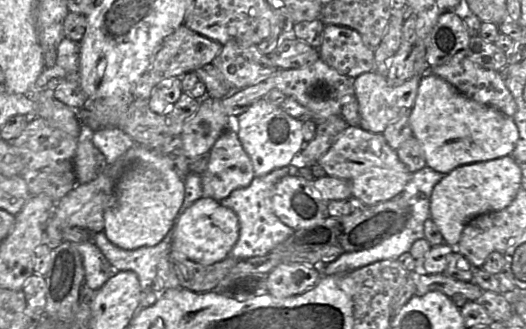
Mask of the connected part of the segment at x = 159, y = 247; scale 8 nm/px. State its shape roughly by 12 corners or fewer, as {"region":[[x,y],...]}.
{"region":[[174,226],[155,246],[125,250],[104,232],[92,234],[115,271],[136,273],[151,289],[157,267],[168,256]]}

